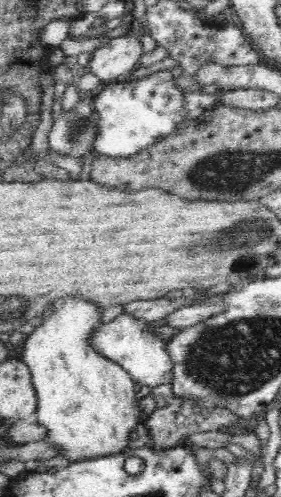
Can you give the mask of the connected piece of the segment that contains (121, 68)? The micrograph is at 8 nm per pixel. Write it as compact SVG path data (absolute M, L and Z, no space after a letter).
M129 32L95 49L85 70L93 72L101 80L99 88L103 88L129 75L141 56L139 35Z

